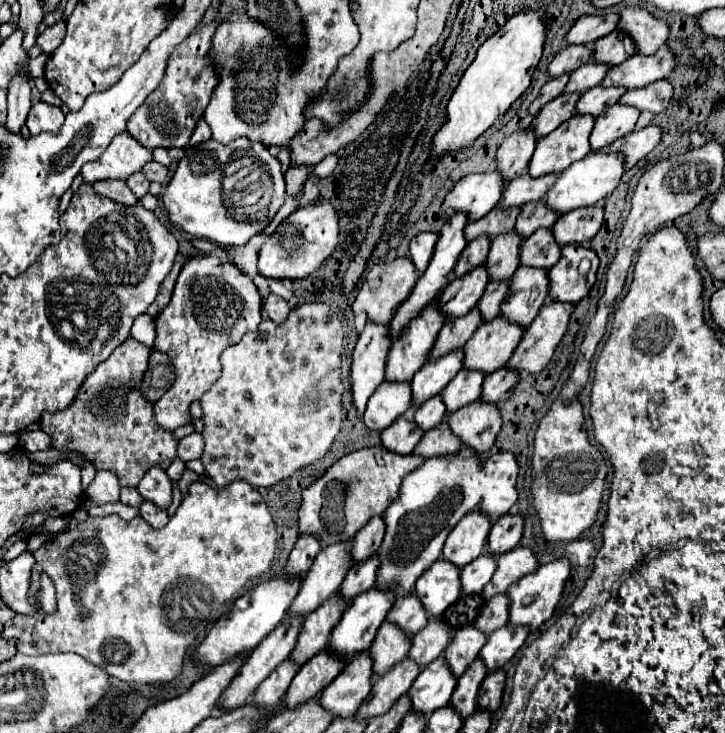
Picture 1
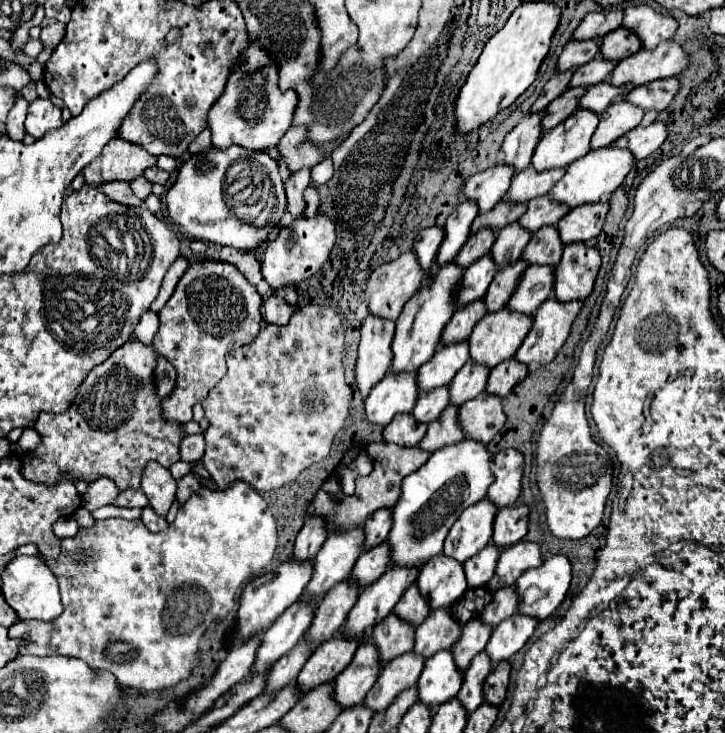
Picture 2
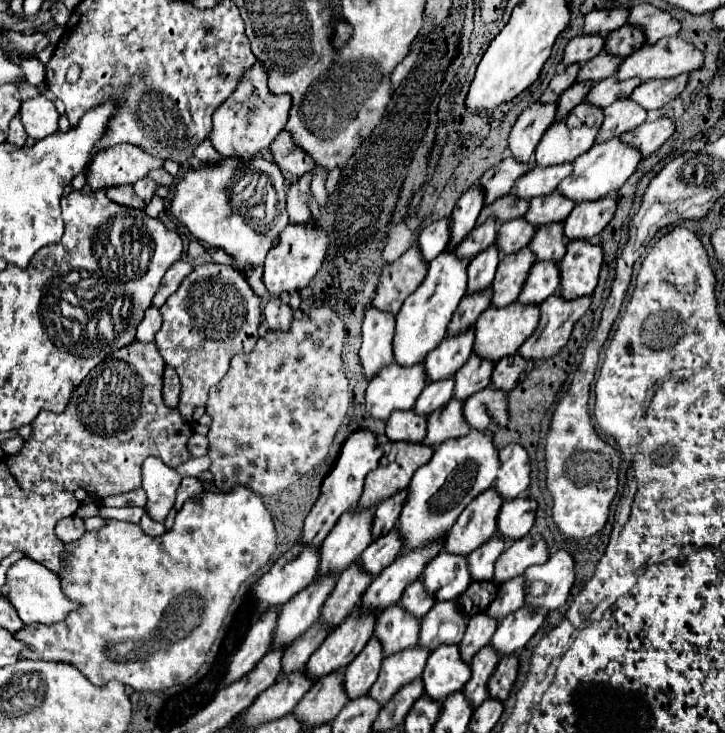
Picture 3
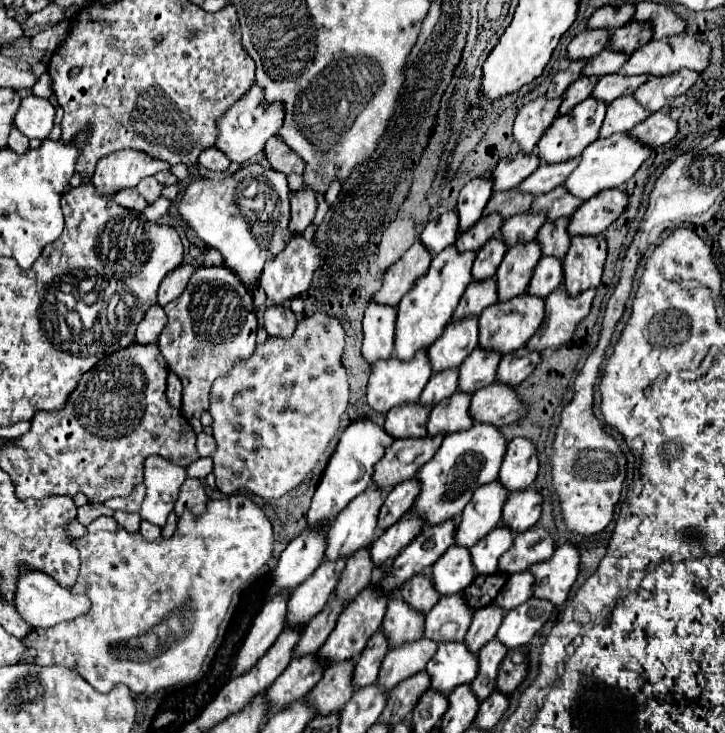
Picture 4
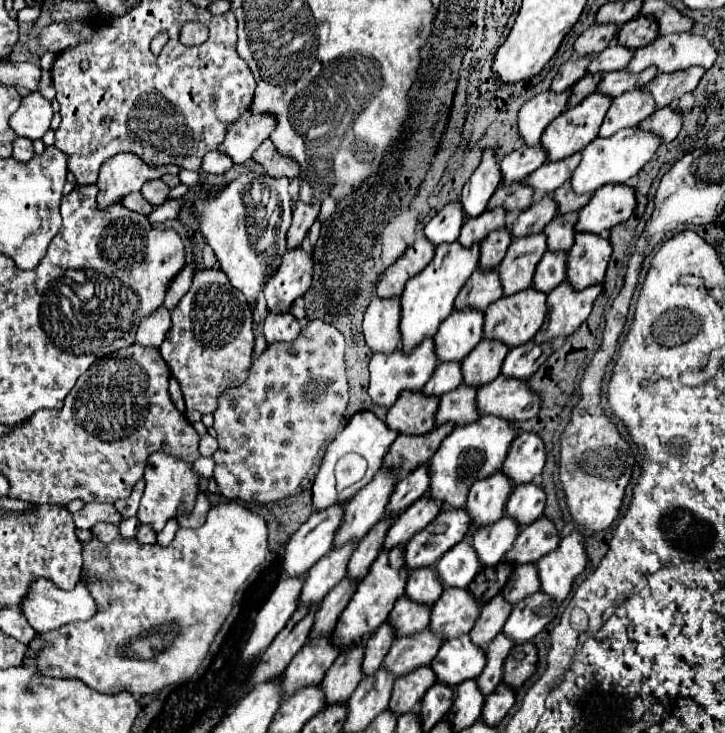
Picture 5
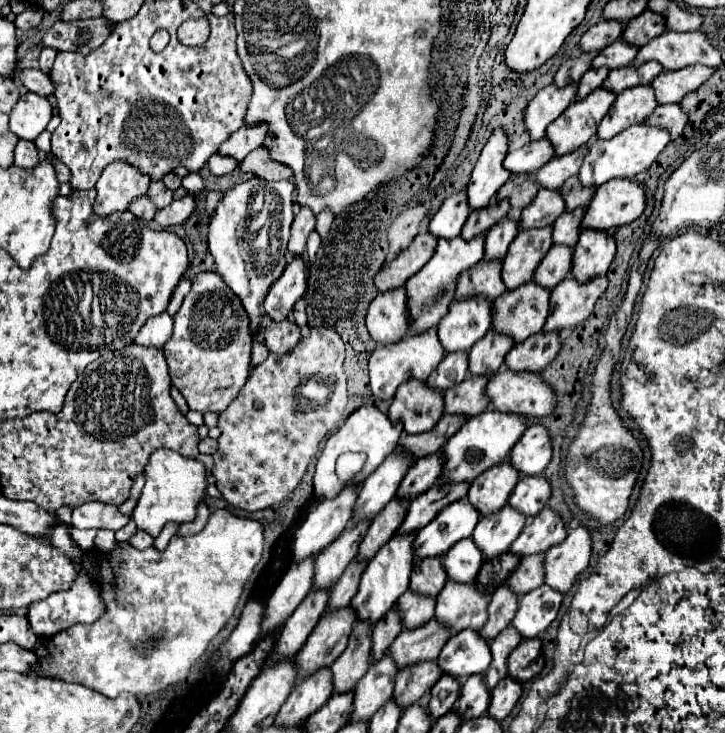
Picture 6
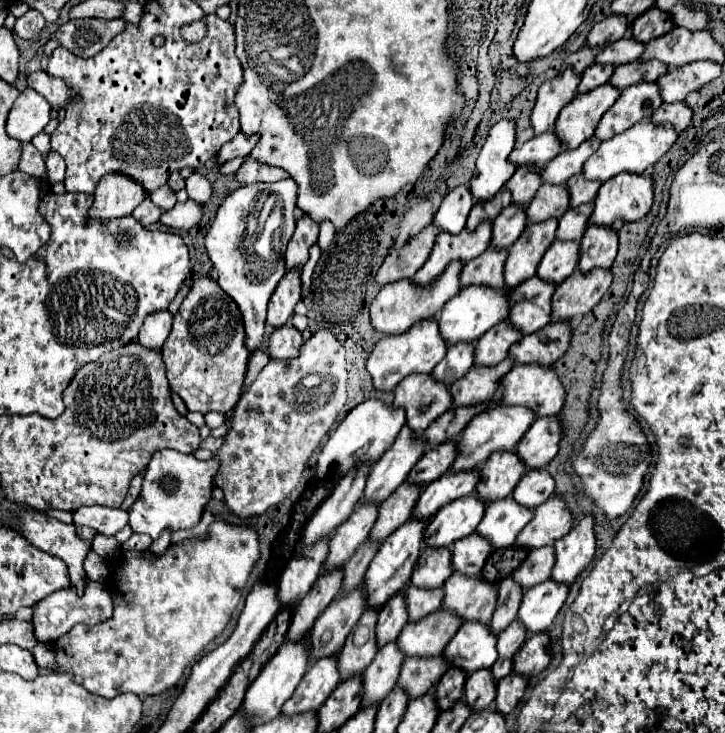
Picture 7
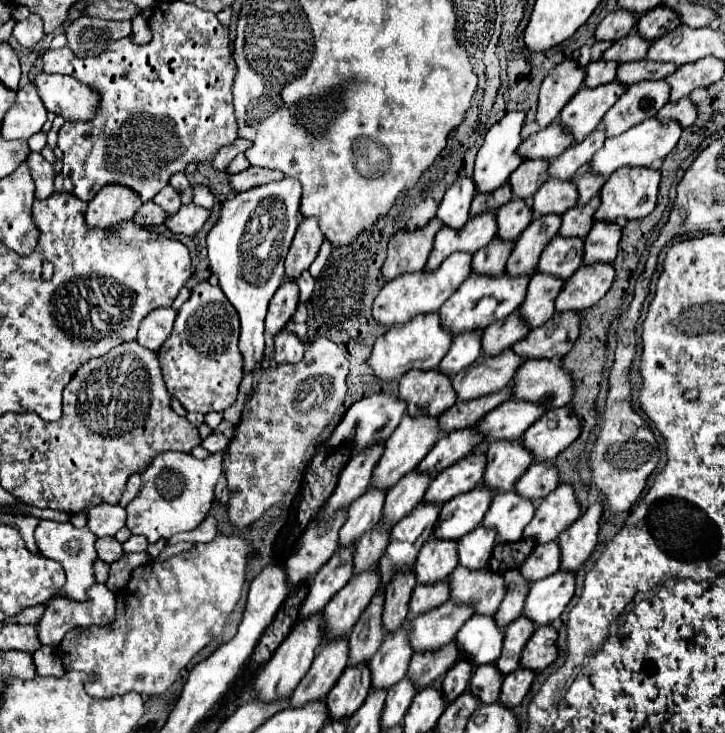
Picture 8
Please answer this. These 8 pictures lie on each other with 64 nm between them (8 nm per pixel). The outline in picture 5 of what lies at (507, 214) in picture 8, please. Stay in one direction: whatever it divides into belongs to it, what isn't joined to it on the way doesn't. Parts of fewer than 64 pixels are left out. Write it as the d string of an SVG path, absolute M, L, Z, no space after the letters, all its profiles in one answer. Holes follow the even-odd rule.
M508 228L490 232L482 240L482 244L480 244L480 252L482 254L480 254L478 268L482 268L482 270L494 270L502 262L504 254L506 254L506 250L510 246L510 242L512 242L512 234L508 232Z

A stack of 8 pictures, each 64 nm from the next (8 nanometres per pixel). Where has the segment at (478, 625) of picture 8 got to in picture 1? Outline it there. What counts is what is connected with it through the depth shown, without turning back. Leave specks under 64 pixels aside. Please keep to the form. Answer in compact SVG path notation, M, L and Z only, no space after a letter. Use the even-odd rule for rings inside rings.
M440 656L418 674L418 678L414 680L414 684L408 692L412 698L412 710L428 716L434 710L450 704L450 698L452 698L452 692L454 692L458 680L452 674L452 670L448 670L448 668L450 666L448 666L446 658Z

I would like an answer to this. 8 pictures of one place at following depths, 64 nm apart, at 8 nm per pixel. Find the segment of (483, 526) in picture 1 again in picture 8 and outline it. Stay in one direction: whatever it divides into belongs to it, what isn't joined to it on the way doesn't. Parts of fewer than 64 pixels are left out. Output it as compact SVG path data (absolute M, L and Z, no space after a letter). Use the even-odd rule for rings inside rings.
M498 440L492 442L486 450L488 466L484 472L484 486L490 486L494 492L512 490L516 480L528 470L534 462L532 452L520 440Z

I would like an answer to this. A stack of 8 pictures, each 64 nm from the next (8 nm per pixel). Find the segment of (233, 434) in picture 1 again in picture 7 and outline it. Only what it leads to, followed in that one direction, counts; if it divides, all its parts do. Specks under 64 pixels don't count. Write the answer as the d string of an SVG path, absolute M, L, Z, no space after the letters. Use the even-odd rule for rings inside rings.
M318 330L304 342L300 358L294 360L270 360L254 384L242 394L238 406L234 406L232 428L224 436L224 446L216 452L220 458L220 470L216 484L224 490L226 504L238 518L250 518L264 514L270 506L282 502L298 484L304 466L322 438L336 422L340 410L346 404L346 354L344 346L328 332Z

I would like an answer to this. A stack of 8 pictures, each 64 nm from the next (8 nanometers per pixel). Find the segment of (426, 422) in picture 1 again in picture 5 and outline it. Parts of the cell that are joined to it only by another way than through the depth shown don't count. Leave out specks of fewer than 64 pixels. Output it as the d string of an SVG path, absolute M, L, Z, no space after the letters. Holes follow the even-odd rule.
M440 362L432 378L424 386L424 394L442 396L462 384L462 364L460 362Z

